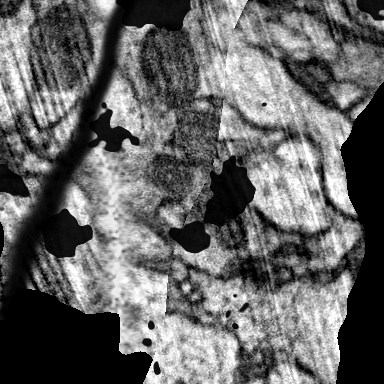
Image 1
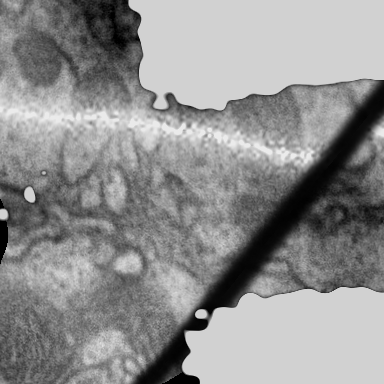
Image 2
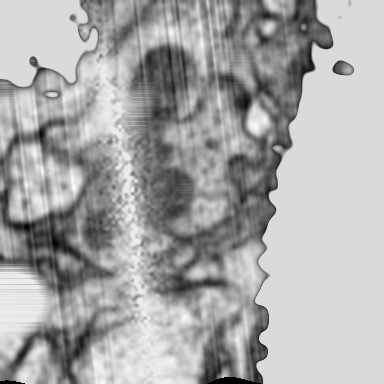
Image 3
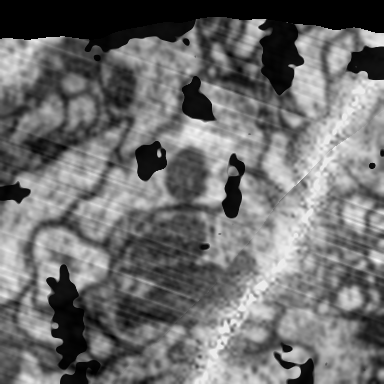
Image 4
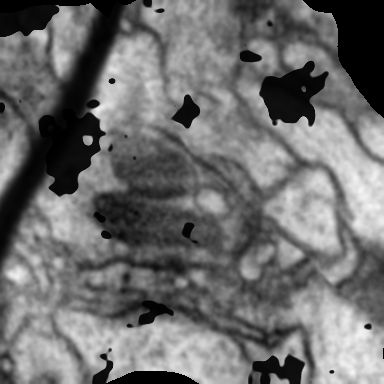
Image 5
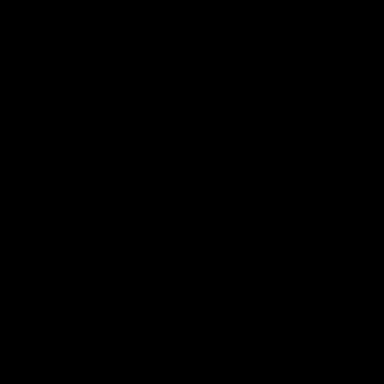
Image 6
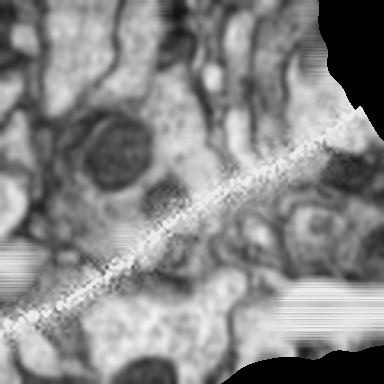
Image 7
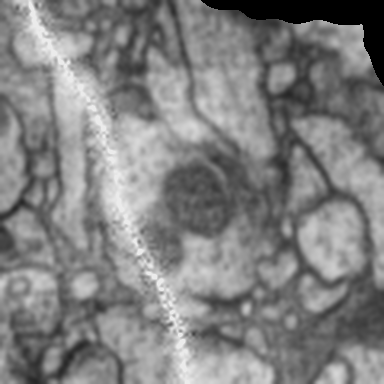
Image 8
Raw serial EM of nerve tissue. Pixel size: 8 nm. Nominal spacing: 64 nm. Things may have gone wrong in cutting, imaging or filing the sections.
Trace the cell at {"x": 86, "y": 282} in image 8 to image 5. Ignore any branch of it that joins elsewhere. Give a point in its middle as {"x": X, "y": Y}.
{"x": 14, "y": 270}

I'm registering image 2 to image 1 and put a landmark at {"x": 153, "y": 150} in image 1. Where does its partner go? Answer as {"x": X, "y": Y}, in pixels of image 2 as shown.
{"x": 238, "y": 192}

